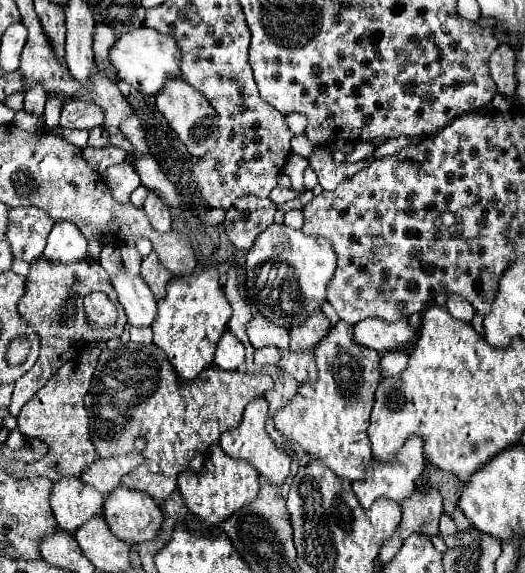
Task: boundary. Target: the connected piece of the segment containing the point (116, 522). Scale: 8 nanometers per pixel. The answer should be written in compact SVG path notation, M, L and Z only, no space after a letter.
M124 486L106 496L102 516L110 530L130 546L154 540L164 520L160 506L148 494Z

